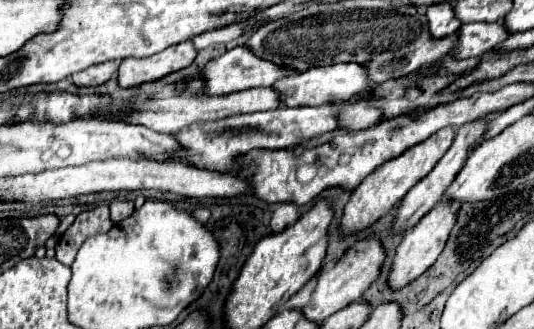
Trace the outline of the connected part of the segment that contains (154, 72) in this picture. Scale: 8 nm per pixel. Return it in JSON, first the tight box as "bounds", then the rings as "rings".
{"bounds":[118,41,198,89],"rings":[[[184,41],[150,57],[142,57],[142,59],[128,57],[122,61],[118,69],[118,83],[122,89],[128,89],[148,81],[162,79],[174,71],[188,67],[196,59],[196,55],[198,51],[194,49],[192,41]]]}

